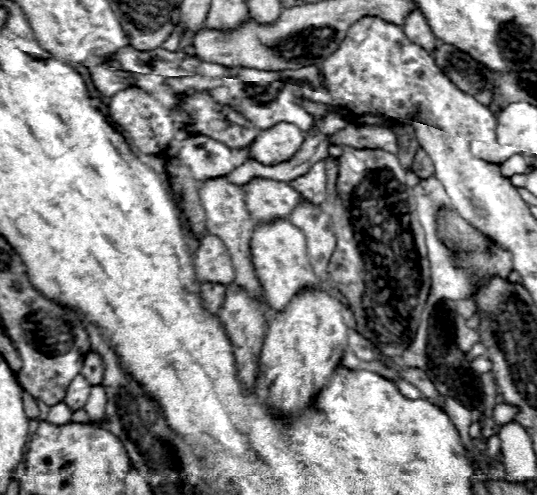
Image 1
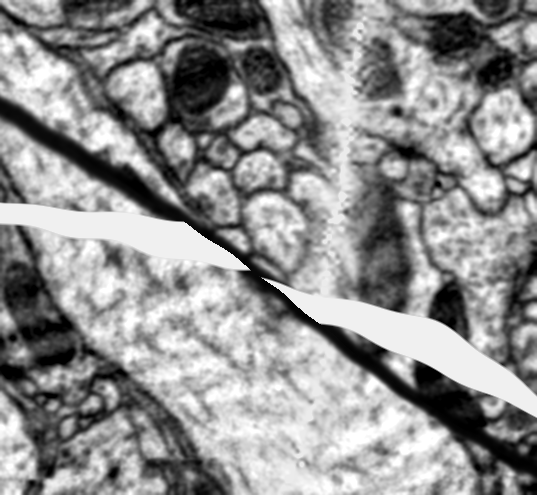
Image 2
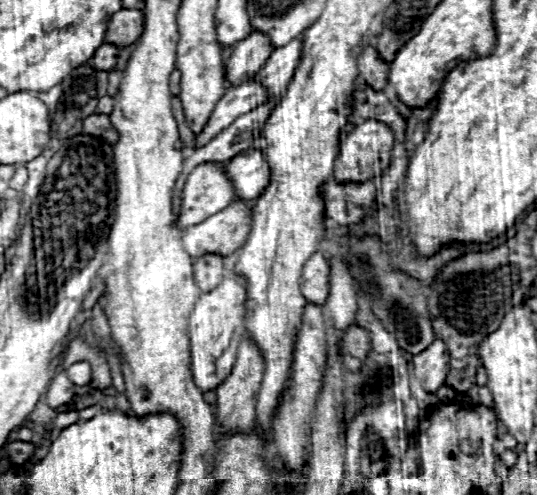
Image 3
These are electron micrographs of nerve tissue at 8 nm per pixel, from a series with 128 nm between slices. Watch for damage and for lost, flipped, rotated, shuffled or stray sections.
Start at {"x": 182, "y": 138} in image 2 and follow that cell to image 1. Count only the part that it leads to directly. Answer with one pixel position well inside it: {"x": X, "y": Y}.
{"x": 182, "y": 187}

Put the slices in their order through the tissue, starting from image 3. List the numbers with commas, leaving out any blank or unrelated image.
3, 1, 2

